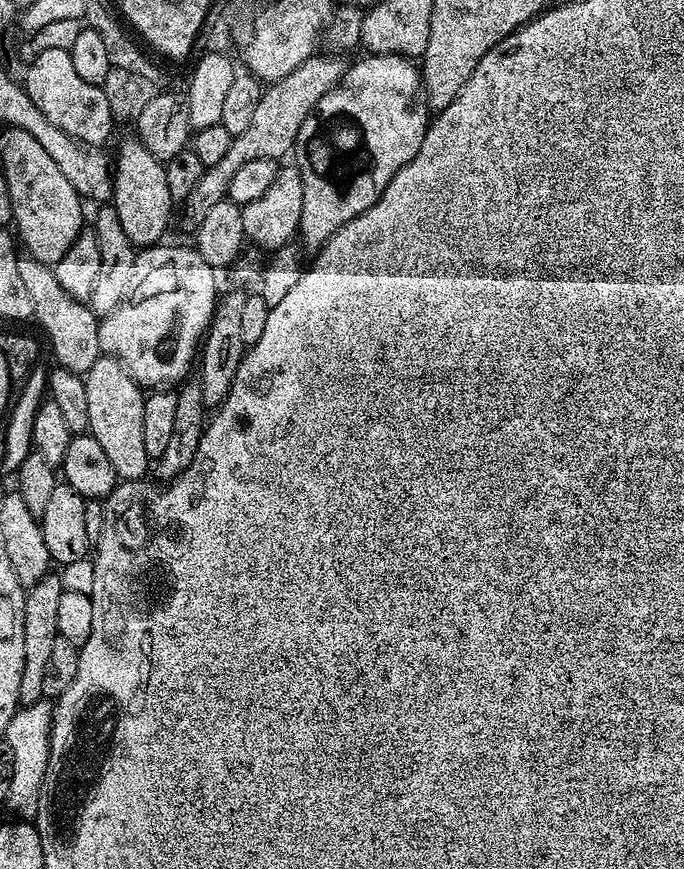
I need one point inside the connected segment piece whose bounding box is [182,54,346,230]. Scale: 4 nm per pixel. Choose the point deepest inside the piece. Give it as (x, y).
(284, 105)

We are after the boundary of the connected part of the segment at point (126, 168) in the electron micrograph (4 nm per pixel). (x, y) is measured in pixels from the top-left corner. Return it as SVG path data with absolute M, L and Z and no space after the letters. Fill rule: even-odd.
M138 138L124 140L114 152L114 175L112 178L111 207L118 210L118 218L122 221L122 230L126 230L126 238L137 246L156 246L161 243L164 231L172 220L174 201L170 194L170 186L166 186L166 170L164 164Z

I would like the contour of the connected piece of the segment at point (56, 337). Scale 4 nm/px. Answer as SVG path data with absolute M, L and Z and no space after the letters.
M24 254L18 259L18 274L30 293L32 315L44 327L52 356L59 367L71 372L86 373L102 355L100 350L100 320L87 303L70 298L62 286L58 286L55 271L49 265L38 262L34 257Z

